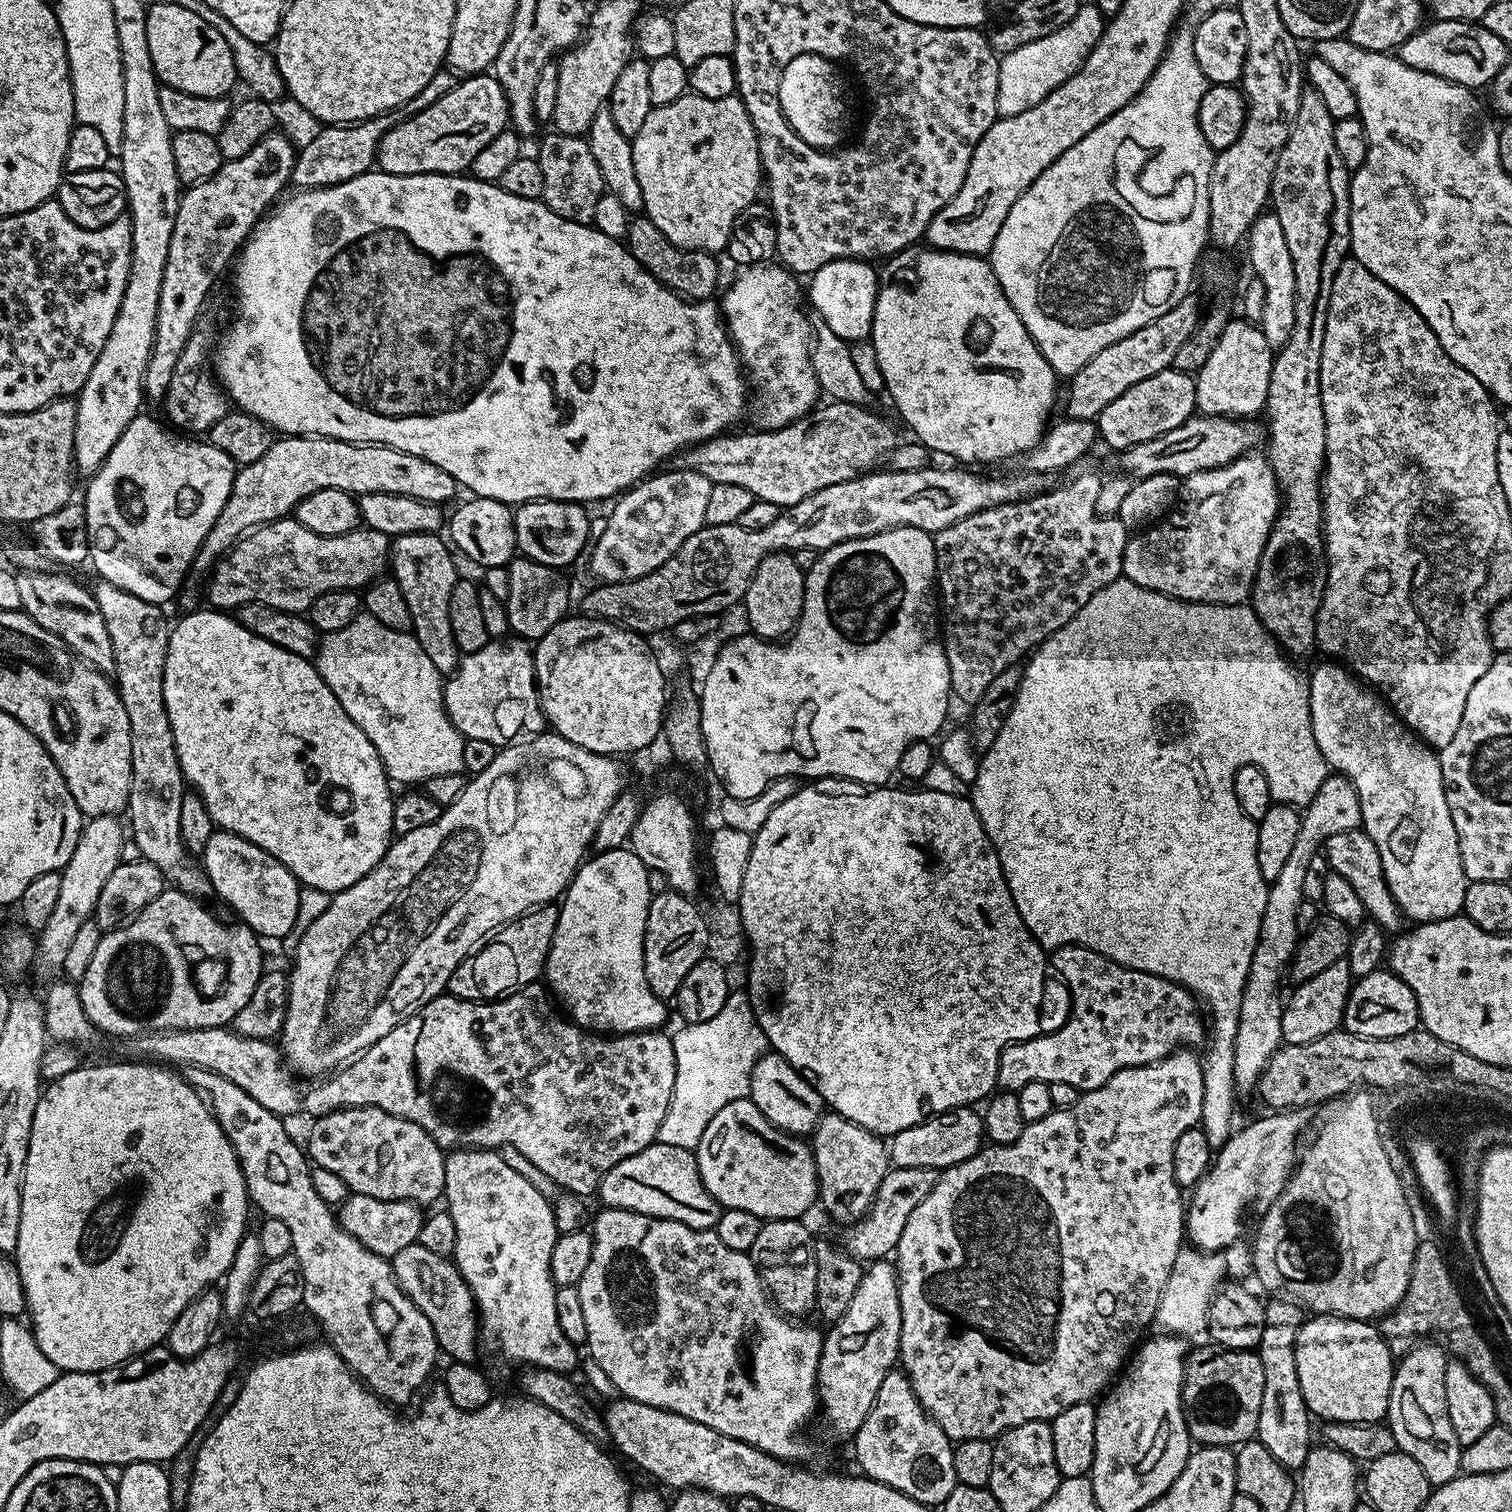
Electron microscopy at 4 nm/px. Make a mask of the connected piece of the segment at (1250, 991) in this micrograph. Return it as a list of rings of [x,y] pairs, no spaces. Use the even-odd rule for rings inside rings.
[[[1329,774],[1322,782],[1318,794],[1312,799],[1312,803],[1303,809],[1298,842],[1294,842],[1288,861],[1278,873],[1278,878],[1274,878],[1268,885],[1266,914],[1262,914],[1262,930],[1242,994],[1238,1038],[1234,1042],[1234,1082],[1241,1093],[1248,1092],[1251,1088],[1253,1091],[1259,1085],[1264,1067],[1268,1065],[1272,1055],[1280,1049],[1284,1038],[1282,1017],[1284,1017],[1285,1001],[1282,996],[1280,1000],[1280,979],[1289,971],[1292,956],[1296,953],[1296,945],[1300,943],[1301,934],[1297,919],[1299,907],[1305,900],[1302,882],[1306,879],[1306,866],[1310,866],[1310,858],[1317,856],[1323,849],[1330,834],[1354,830],[1361,825],[1362,806],[1358,798],[1358,790],[1354,790],[1347,776]]]

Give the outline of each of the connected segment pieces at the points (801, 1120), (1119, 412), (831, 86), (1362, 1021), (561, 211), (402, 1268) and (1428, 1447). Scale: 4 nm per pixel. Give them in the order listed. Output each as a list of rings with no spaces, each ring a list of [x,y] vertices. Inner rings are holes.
[[[771,1050],[758,1057],[750,1074],[749,1097],[766,1114],[766,1118],[774,1126],[778,1126],[791,1136],[807,1137],[816,1129],[816,1123],[822,1115],[822,1101],[815,1087],[804,1081],[790,1062],[786,1062],[778,1053]]]
[[[1167,368],[1146,382],[1138,382],[1138,386],[1130,386],[1126,394],[1118,394],[1098,418],[1098,436],[1115,450],[1123,450],[1182,426],[1196,411],[1195,379],[1189,373]]]
[[[802,54],[782,70],[778,86],[778,98],[786,122],[806,142],[815,148],[832,150],[844,136],[844,119],[848,116],[848,104],[844,101],[844,84],[836,73],[837,65],[818,54]]]
[[[1378,967],[1353,983],[1344,1011],[1343,1031],[1353,1032],[1362,1038],[1398,1038],[1398,1034],[1410,1034],[1417,1031],[1419,1024],[1420,1011],[1418,1002],[1414,998],[1414,990],[1410,990],[1410,986],[1402,982],[1402,978],[1398,978],[1387,967]]]
[[[555,130],[549,133],[540,144],[540,153],[534,156],[538,166],[542,166],[542,203],[564,220],[592,224],[598,210],[598,198],[606,194],[594,150],[584,136],[571,136]]]
[[[419,1242],[406,1246],[406,1250],[398,1250],[398,1254],[391,1257],[390,1263],[400,1289],[408,1295],[410,1302],[414,1302],[414,1306],[418,1306],[418,1310],[422,1310],[422,1314],[426,1314],[426,1318],[430,1318],[430,1326],[434,1326],[439,1351],[443,1355],[445,1352],[446,1355],[452,1356],[448,1358],[461,1364],[473,1363],[477,1359],[476,1348],[478,1352],[478,1313],[472,1291],[466,1286],[455,1263],[447,1256],[439,1256],[426,1250],[426,1246],[422,1246]]]
[[[1432,1342],[1421,1343],[1424,1344],[1421,1348],[1409,1347],[1403,1353],[1404,1361],[1395,1365],[1386,1423],[1396,1439],[1397,1449],[1410,1454],[1422,1466],[1422,1474],[1426,1474],[1428,1481],[1439,1486],[1461,1475],[1462,1445],[1454,1434],[1454,1426],[1450,1426],[1450,1414],[1446,1410],[1446,1366],[1450,1356],[1439,1343],[1428,1343]]]

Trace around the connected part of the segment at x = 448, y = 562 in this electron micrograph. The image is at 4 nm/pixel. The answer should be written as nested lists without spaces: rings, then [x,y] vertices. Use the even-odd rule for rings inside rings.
[[[415,532],[395,537],[390,544],[390,572],[402,590],[402,598],[406,598],[406,606],[410,606],[412,635],[418,646],[426,650],[426,655],[430,657],[430,662],[434,662],[440,675],[447,678],[456,671],[462,653],[454,642],[454,630],[450,630],[448,609],[450,590],[454,590],[458,579],[457,557],[453,549],[447,543],[444,545],[440,538],[434,532]]]

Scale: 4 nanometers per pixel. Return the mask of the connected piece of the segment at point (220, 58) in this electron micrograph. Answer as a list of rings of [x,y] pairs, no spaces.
[[[154,5],[148,8],[146,42],[150,42],[150,62],[154,62],[156,77],[161,85],[177,88],[186,94],[227,97],[228,91],[238,84],[236,67],[226,38],[210,22],[202,22],[192,8],[182,5]]]

